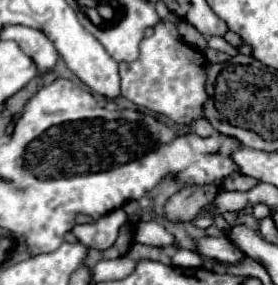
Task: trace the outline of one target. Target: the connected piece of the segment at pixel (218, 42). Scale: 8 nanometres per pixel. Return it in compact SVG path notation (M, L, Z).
M208 37L208 47L218 49L218 51L224 51L228 55L238 55L238 49L232 47L232 45L228 45L222 37Z

